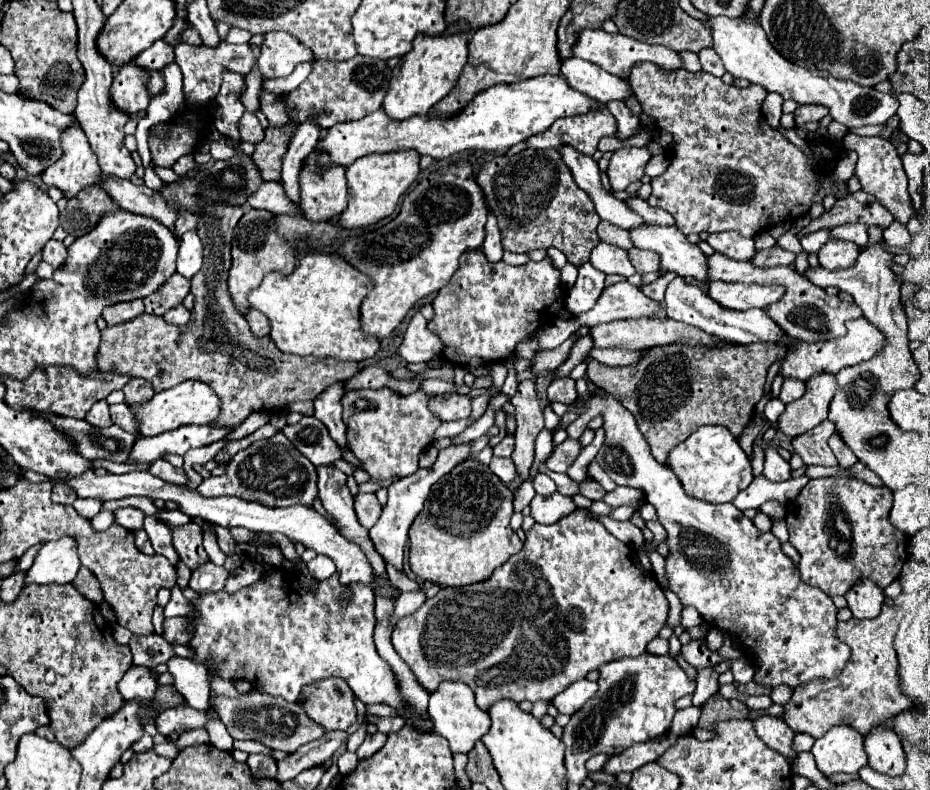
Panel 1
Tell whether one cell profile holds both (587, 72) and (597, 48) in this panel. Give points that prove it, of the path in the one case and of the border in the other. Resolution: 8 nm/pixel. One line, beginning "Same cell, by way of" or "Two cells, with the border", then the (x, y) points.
Two cells, with the border (572, 57), (592, 62), (592, 64), (596, 64), (596, 66), (606, 70), (606, 72), (626, 80)

